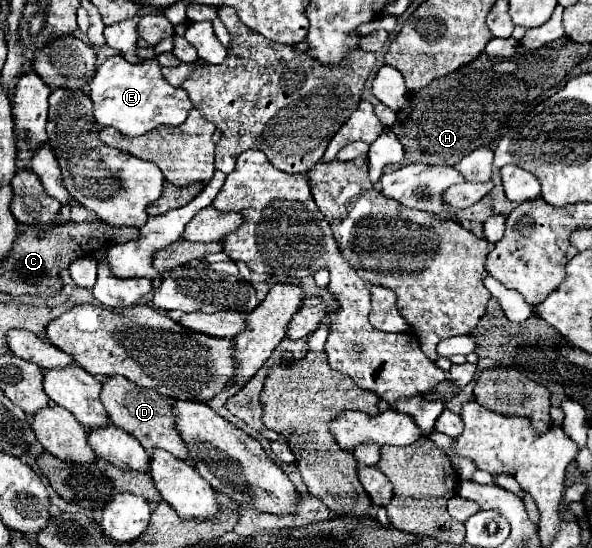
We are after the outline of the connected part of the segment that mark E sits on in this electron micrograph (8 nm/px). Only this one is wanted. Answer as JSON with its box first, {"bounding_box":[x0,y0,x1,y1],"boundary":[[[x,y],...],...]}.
{"bounding_box":[91,55,193,137],"boundary":[[[121,55],[109,57],[97,67],[97,73],[91,81],[91,101],[93,115],[99,125],[111,125],[129,137],[143,135],[159,125],[181,125],[193,109],[187,91],[165,81],[161,65],[155,58],[129,63]]]}

